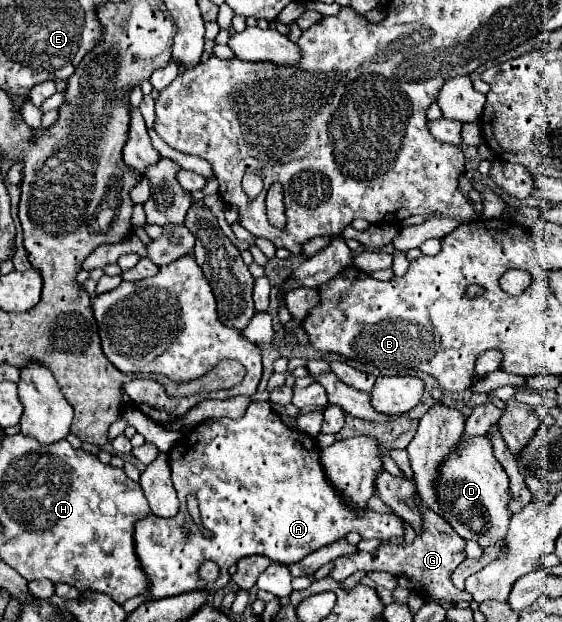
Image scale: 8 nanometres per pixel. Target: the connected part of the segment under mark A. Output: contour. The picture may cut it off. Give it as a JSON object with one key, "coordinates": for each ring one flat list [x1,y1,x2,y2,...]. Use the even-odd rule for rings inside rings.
{"coordinates":[[251,401,245,415,239,419,221,417,201,421,173,445,173,449,169,451,169,465,177,497,181,501,179,513,171,519,149,515,147,519,135,523,137,557,151,581,149,595,153,599,191,591,221,591,231,579,231,576,226,576,227,569,247,555,265,555,271,561,291,565,295,561,301,561,301,557,307,557,309,553,321,549,323,545,331,545,333,541,343,539,351,531,357,531,363,539,381,541,405,535,405,523,399,515,375,513,367,507,353,509,349,503,345,503,343,495,329,483,325,475,317,441,297,429,285,427,279,415,271,411,267,401],[189,495,195,495,199,501,201,525,195,525,193,517,187,511],[201,527,209,529,213,535,205,537],[183,529,189,531,189,537,183,535],[203,559,211,559,219,565,220,573,215,583,205,583,199,579,197,569]]}

